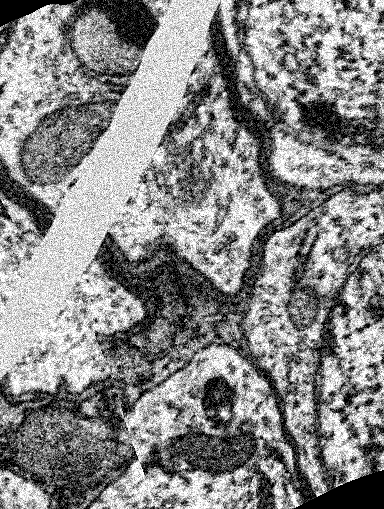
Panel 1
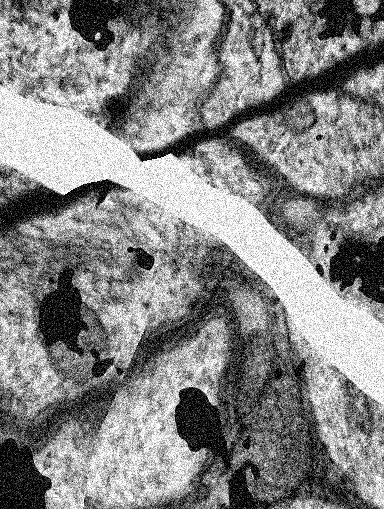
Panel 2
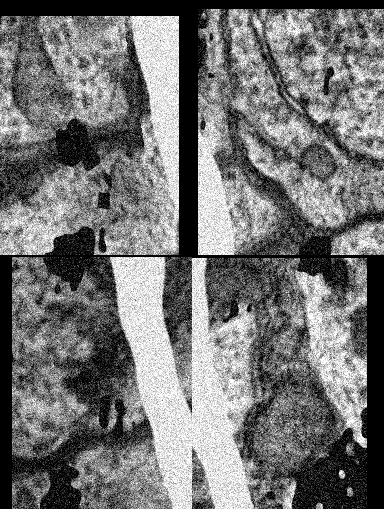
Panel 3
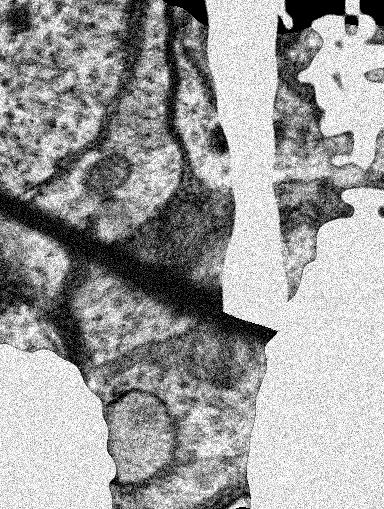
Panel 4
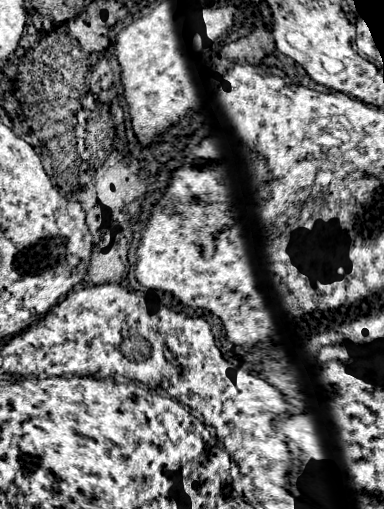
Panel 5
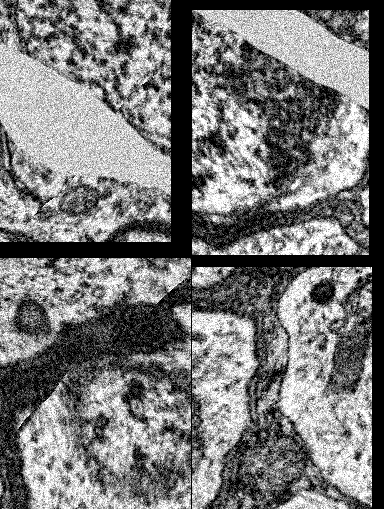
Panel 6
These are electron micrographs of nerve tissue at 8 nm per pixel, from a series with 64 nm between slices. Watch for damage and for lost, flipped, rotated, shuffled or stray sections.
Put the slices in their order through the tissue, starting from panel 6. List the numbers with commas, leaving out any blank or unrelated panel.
6, 4, 3, 1, 2, 5

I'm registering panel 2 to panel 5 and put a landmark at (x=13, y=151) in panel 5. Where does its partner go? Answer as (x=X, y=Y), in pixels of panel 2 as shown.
(x=333, y=423)

